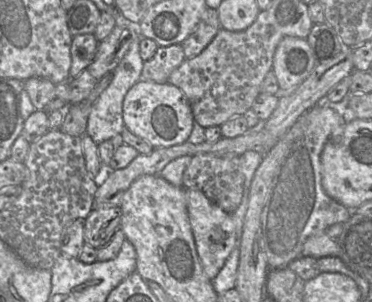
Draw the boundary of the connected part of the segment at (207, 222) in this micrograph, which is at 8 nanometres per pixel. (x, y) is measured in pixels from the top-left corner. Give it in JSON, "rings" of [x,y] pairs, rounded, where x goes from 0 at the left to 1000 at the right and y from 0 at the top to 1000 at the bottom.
{"rings":[[[497,626],[503,702],[527,831],[554,914],[573,927],[618,844],[634,798],[624,709],[599,699],[530,626]]]}

